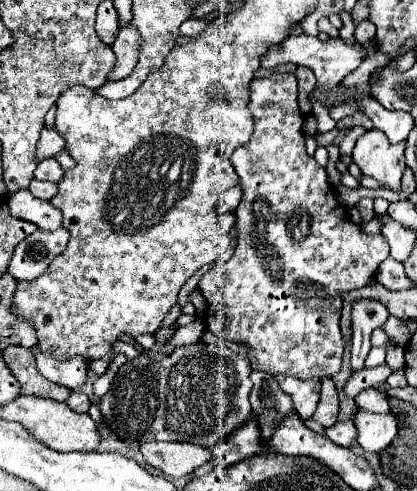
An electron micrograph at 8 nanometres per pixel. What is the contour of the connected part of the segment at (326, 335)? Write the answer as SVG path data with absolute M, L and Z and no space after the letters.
M274 74L274 76L268 76L268 78L254 78L250 82L249 94L250 112L254 116L254 132L252 132L250 144L246 144L242 148L236 148L234 154L232 154L232 166L234 166L236 174L240 176L240 184L244 188L244 198L236 208L238 244L236 244L234 256L228 262L210 268L200 278L198 288L200 288L202 296L204 296L204 300L208 302L208 316L210 316L210 320L206 320L206 326L224 340L248 346L248 360L250 360L252 370L262 370L262 372L268 372L268 374L290 374L290 376L296 376L296 378L332 378L334 374L340 372L342 354L344 354L344 340L342 340L342 332L340 332L340 310L342 310L340 294L366 286L366 280L370 280L370 276L374 276L378 264L390 256L388 254L390 248L388 248L386 238L382 234L364 234L358 224L350 222L348 210L338 200L338 194L334 194L334 186L328 182L326 170L322 166L318 166L318 162L312 156L306 154L304 132L302 132L304 116L302 116L302 112L298 108L296 76L294 74Z

